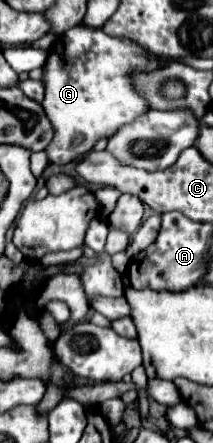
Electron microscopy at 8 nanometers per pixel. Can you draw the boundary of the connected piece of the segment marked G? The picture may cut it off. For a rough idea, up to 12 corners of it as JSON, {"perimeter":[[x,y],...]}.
{"perimeter":[[77,26],[43,76],[53,164],[149,110],[129,80],[163,64]]}

